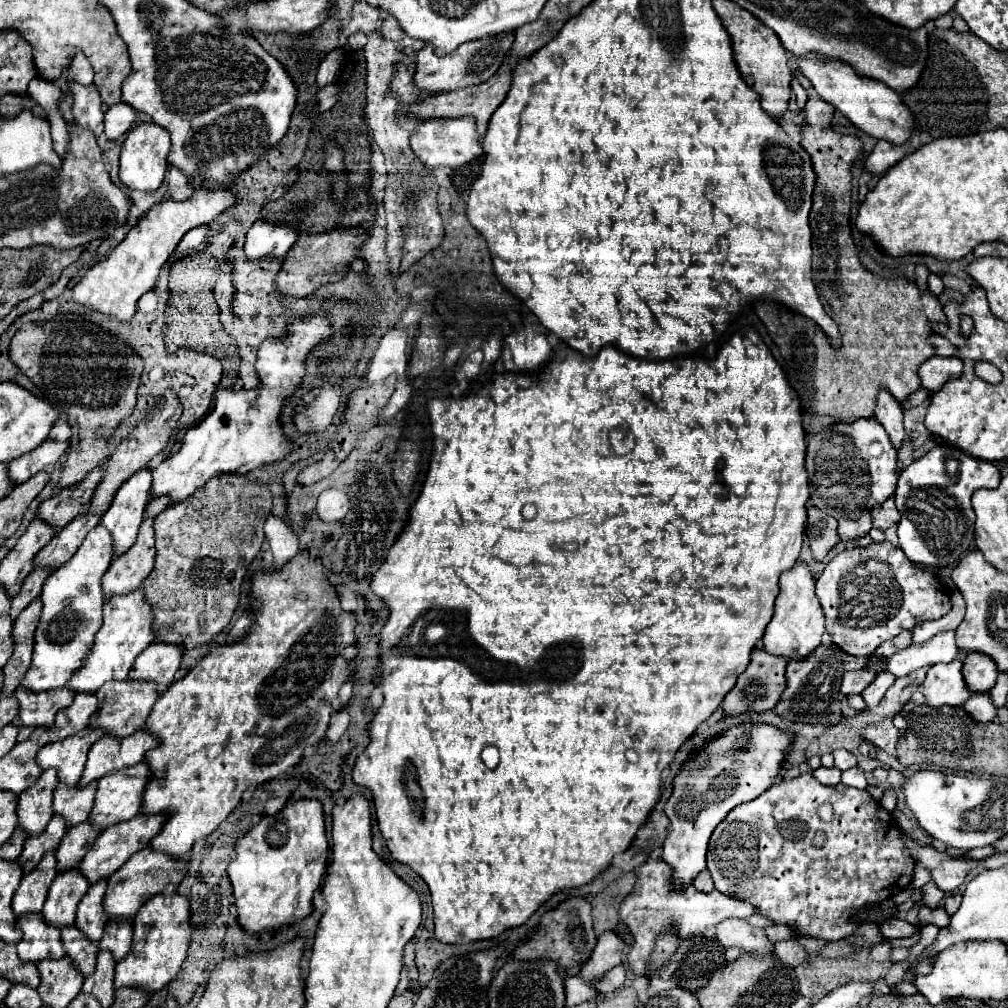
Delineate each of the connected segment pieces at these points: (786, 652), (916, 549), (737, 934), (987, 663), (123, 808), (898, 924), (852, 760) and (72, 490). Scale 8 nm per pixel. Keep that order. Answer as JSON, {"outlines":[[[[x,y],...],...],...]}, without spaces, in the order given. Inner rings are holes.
{"outlines":[[[[797,561],[789,571],[781,573],[779,579],[779,595],[775,599],[775,613],[769,621],[761,645],[767,653],[779,655],[785,659],[807,657],[817,645],[821,645],[821,635],[825,631],[823,609],[819,607],[819,599],[815,595],[815,577],[809,571],[809,565]]],[[[937,445],[923,457],[915,459],[899,473],[895,489],[897,509],[901,519],[897,523],[899,547],[903,553],[925,565],[955,565],[973,547],[975,513],[971,495],[975,489],[995,489],[1001,481],[999,469],[983,459],[975,459],[953,445]]],[[[723,919],[717,925],[717,939],[723,947],[741,947],[751,953],[769,953],[773,943],[765,937],[763,929],[755,929],[745,919]]],[[[967,653],[965,665],[963,665],[963,677],[967,681],[967,687],[971,691],[989,691],[997,681],[999,669],[995,669],[995,661],[987,659],[987,655],[979,653]]],[[[143,763],[125,771],[107,773],[97,783],[95,803],[89,813],[89,823],[105,831],[111,825],[123,823],[139,815],[141,791],[147,783],[149,771]]],[[[887,919],[879,925],[881,935],[887,939],[897,939],[897,937],[911,937],[915,933],[915,927],[907,921],[901,919]]],[[[837,749],[837,751],[833,751],[833,757],[835,757],[835,767],[841,769],[841,771],[851,769],[851,767],[857,765],[857,757],[855,757],[853,753],[845,751],[845,749]]],[[[101,467],[91,471],[83,481],[79,481],[73,487],[61,489],[55,497],[43,501],[37,507],[37,517],[45,519],[47,525],[55,529],[63,529],[67,523],[71,523],[77,515],[87,511],[91,495],[95,487],[101,481]]]]}

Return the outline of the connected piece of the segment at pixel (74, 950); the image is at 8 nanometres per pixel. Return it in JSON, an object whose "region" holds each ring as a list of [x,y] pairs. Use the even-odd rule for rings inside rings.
{"region":[[[67,927],[61,931],[61,941],[65,955],[71,959],[71,963],[79,969],[83,977],[91,975],[95,971],[95,957],[97,957],[97,945],[89,943],[89,939],[77,931],[77,927]]]}

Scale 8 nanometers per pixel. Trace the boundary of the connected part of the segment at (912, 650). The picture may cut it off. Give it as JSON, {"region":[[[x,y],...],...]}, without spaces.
{"region":[[[941,631],[925,645],[911,645],[903,651],[897,651],[893,657],[885,657],[885,659],[871,657],[871,663],[867,663],[865,669],[877,675],[879,667],[883,665],[885,667],[883,671],[901,677],[901,675],[909,675],[919,667],[927,667],[933,663],[949,663],[955,659],[957,651],[959,649],[955,649],[953,631]]]}

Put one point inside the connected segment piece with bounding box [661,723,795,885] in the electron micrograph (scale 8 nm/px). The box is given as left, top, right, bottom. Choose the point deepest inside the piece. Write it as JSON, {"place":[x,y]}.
{"place":[735,767]}

